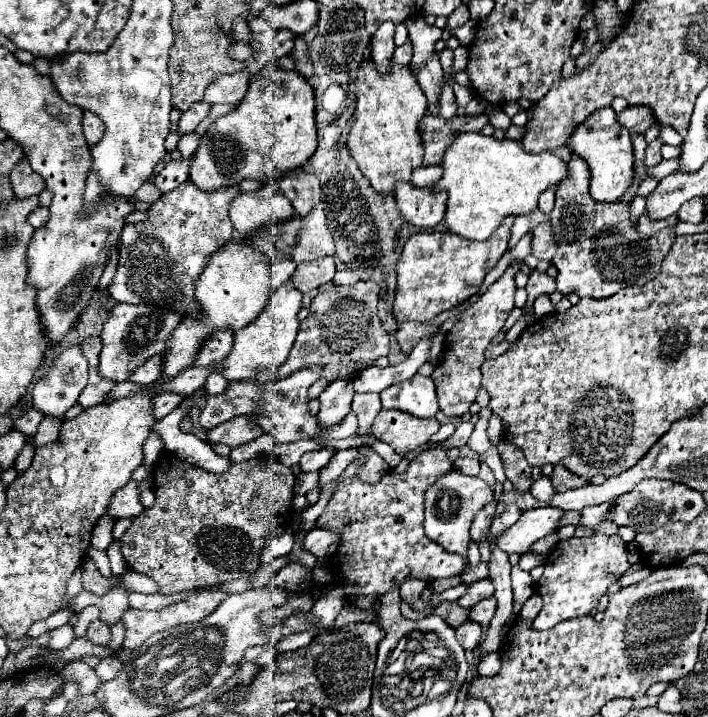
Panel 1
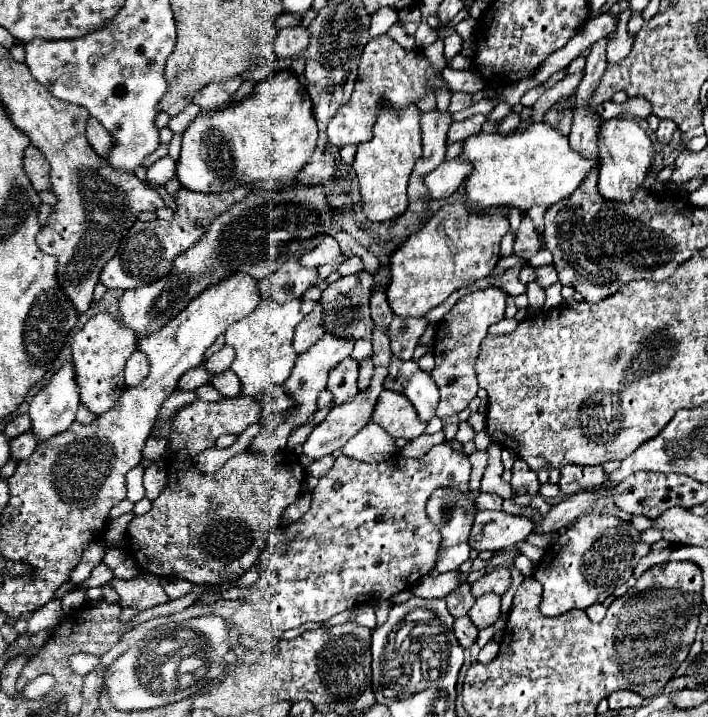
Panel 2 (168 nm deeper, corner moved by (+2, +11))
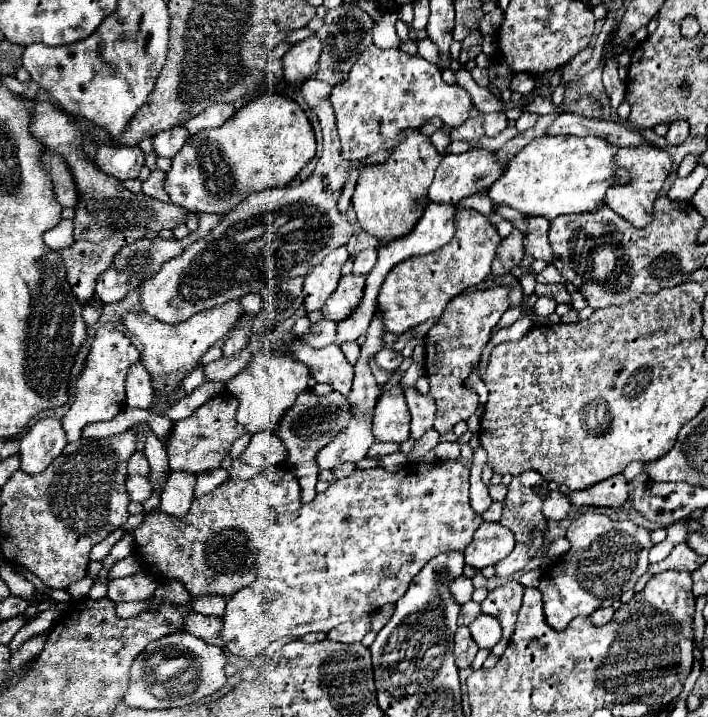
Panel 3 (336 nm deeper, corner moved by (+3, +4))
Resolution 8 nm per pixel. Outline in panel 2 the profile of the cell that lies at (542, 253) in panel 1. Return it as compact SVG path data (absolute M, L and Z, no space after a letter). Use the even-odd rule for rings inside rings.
M523 216L521 226L515 234L515 244L513 244L513 256L521 256L529 260L539 252L539 236L535 232L535 226L529 216Z

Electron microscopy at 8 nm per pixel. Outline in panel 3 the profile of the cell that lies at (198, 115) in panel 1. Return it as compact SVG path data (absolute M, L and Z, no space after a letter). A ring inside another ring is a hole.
M184 125L172 127L172 131L160 131L154 137L154 151L162 157L174 157L182 145L186 143L186 139L190 137L188 129L184 129Z

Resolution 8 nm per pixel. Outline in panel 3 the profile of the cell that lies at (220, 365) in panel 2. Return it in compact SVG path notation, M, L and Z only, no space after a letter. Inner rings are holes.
M242 315L242 319L238 321L238 325L234 327L234 331L230 333L226 345L222 347L222 351L224 351L226 357L232 357L232 353L240 353L248 345L248 339L250 339L250 323L252 323L252 317Z

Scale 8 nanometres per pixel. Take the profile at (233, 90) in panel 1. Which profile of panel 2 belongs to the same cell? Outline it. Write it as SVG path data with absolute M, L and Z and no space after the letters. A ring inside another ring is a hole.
M231 78L231 80L223 82L223 84L209 84L201 92L197 92L193 102L203 110L219 108L219 106L223 106L223 104L227 104L231 100L231 96L239 90L241 82L243 82L241 78Z

